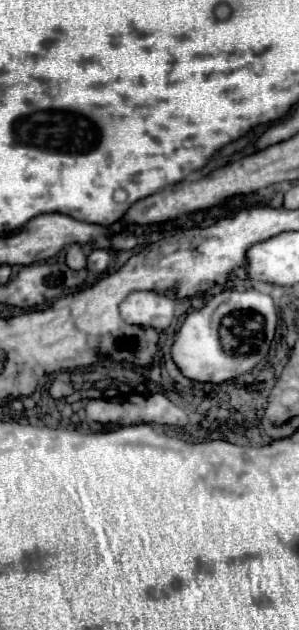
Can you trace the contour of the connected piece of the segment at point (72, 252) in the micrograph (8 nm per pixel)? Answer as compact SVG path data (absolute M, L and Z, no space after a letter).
M71 243L67 247L67 265L71 265L71 269L83 269L85 267L85 253L83 253L81 245Z

